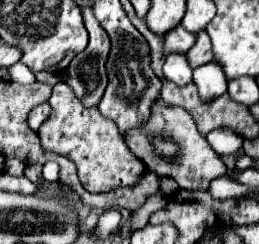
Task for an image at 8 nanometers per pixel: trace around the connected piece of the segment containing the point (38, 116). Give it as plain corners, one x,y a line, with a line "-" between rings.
41,103
41,105
37,105
35,109
31,109
31,113
29,113
29,117
27,117
29,127
31,127
33,131
37,131
37,129
41,127
41,123
49,117
49,113
51,113
49,103

